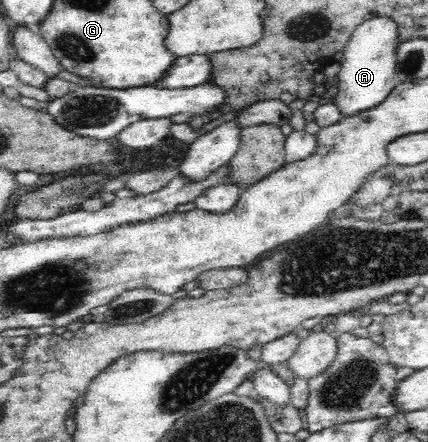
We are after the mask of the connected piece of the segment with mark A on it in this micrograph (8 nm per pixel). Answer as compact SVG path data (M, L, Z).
M390 17L371 18L355 26L350 33L337 58L340 71L337 73L338 92L334 96L334 101L340 105L344 116L382 102L392 87L399 83L396 66L402 39L398 26L396 20Z

